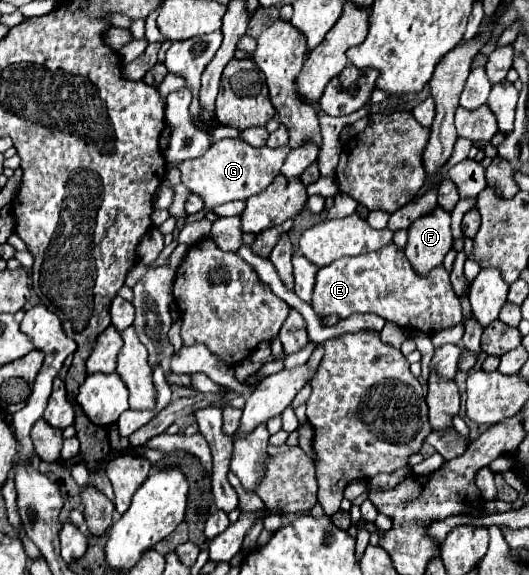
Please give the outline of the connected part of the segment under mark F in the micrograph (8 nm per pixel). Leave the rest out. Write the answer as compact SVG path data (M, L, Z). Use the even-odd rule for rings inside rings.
M435 207L431 213L415 219L409 225L409 241L405 247L405 255L411 261L411 267L415 269L415 273L427 275L427 271L441 265L445 253L451 249L451 241L453 241L453 237L451 237L451 213L449 211Z

